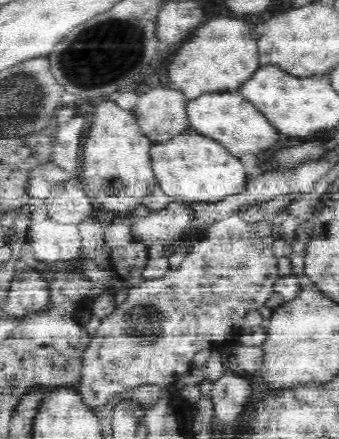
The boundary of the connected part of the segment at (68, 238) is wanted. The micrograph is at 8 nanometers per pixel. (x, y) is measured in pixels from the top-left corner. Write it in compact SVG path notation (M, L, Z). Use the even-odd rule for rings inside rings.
M49 217L31 225L31 237L27 243L33 250L32 257L41 262L66 262L82 255L77 224L59 224Z

